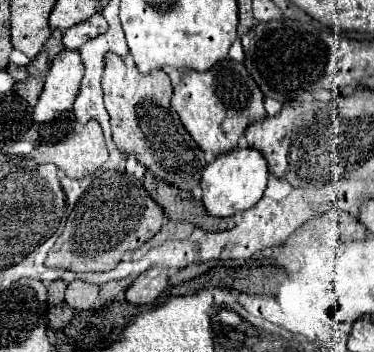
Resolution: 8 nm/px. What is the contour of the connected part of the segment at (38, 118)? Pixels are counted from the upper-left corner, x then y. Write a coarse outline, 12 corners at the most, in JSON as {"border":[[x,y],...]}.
{"border":[[63,49],[51,63],[33,121],[73,107],[83,67]]}

